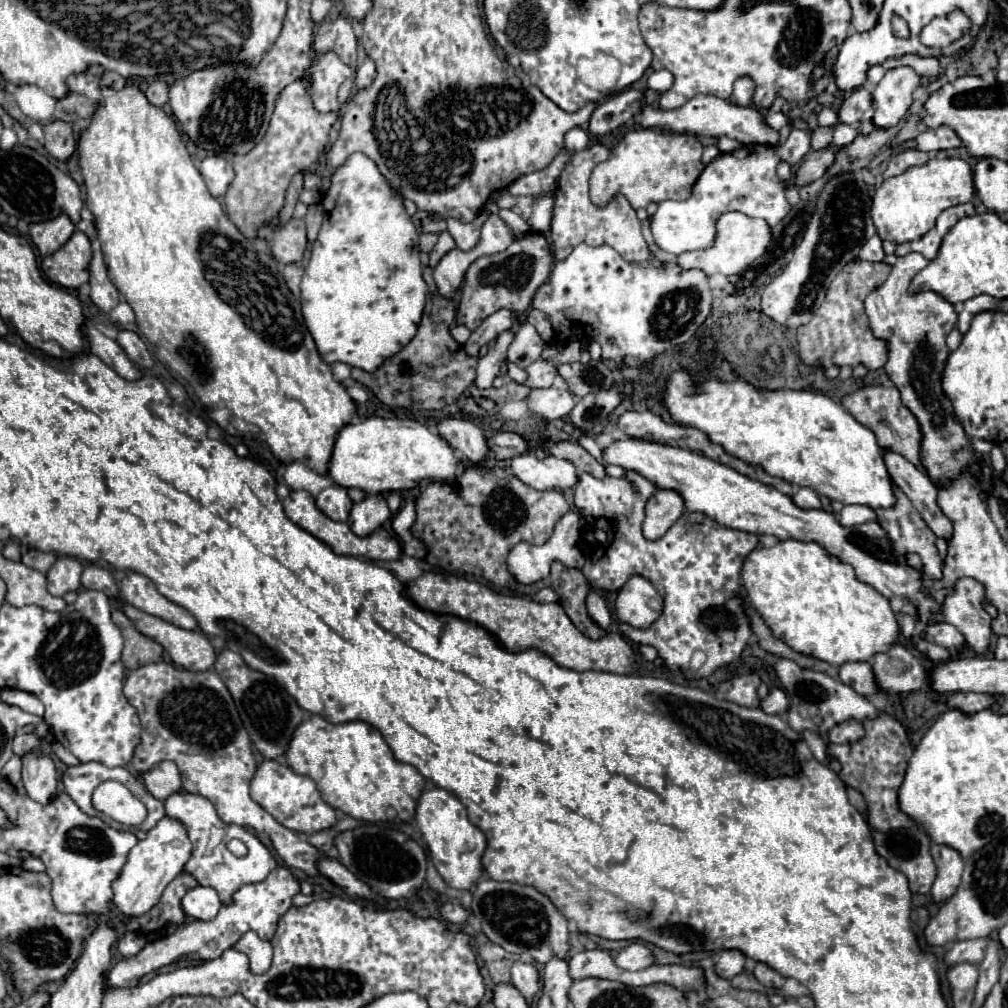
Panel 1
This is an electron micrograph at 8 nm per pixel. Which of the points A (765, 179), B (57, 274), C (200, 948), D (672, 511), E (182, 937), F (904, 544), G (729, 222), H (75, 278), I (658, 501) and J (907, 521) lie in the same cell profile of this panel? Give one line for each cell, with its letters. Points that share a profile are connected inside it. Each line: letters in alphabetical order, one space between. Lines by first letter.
A
B H
C E
D I
F J
G

